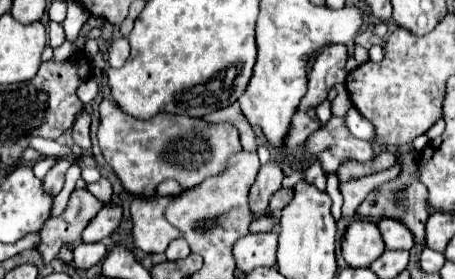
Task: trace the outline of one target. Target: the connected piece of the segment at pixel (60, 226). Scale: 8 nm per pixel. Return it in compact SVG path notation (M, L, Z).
M75 189L71 193L65 213L45 221L41 229L41 243L37 245L45 263L53 261L63 243L73 243L81 239L81 231L99 213L103 203L91 195L87 189Z

